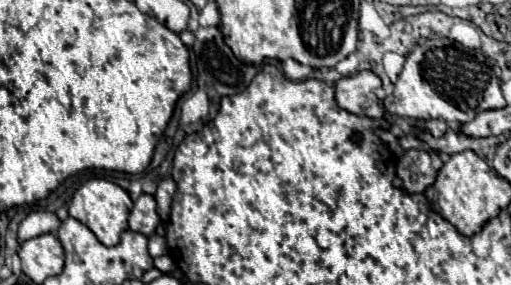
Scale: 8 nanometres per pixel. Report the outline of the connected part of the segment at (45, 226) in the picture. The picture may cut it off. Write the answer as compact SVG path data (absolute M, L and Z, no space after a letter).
M34 211L28 217L22 219L18 227L18 237L20 241L44 235L44 233L54 233L60 227L60 219L50 213L50 211Z

